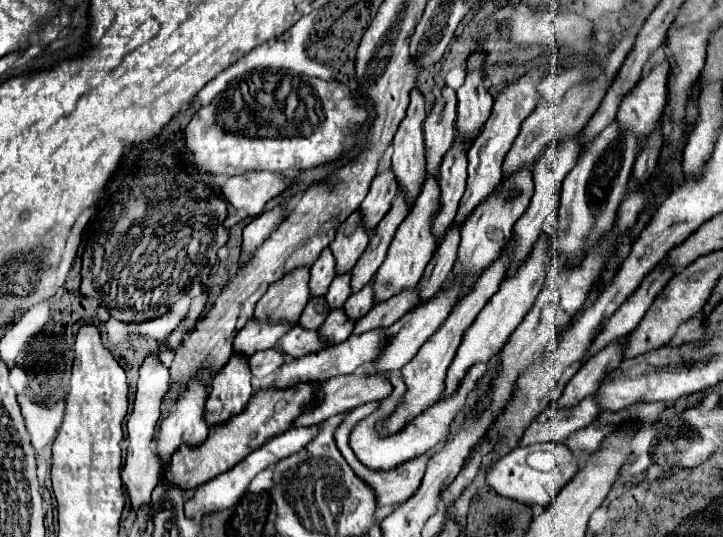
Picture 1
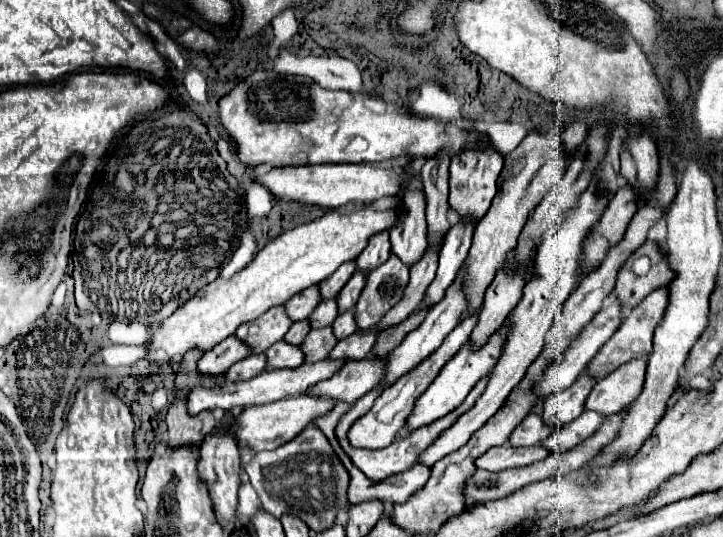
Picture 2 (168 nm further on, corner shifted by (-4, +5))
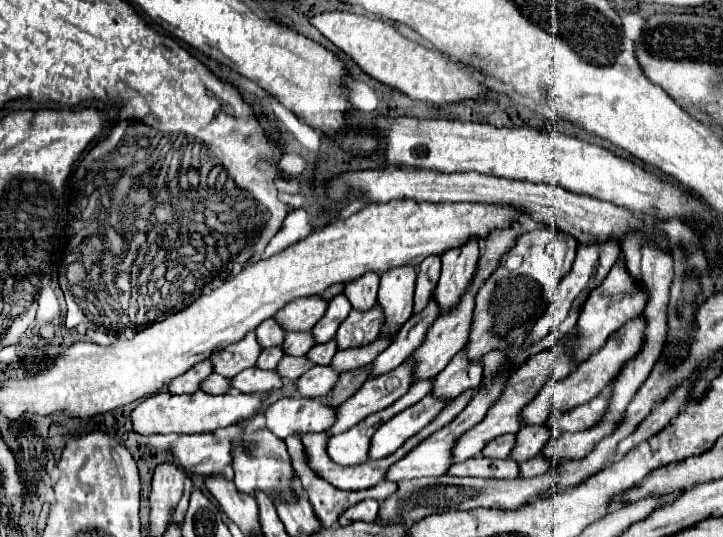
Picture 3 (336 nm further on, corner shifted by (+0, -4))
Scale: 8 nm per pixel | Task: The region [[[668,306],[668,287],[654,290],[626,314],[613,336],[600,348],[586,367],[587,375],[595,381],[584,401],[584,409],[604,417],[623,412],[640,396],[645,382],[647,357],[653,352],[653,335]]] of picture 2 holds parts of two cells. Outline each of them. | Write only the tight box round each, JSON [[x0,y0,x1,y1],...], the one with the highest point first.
[[586,286,667,381],[584,357,647,417]]

